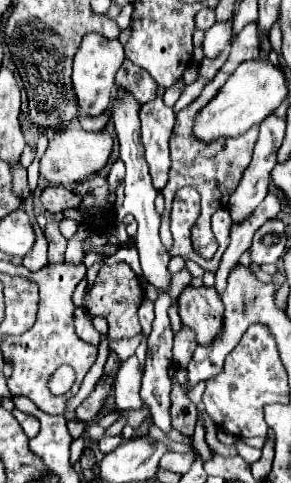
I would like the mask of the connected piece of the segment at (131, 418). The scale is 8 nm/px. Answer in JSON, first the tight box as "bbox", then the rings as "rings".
{"bbox":[104,405,150,437],"rings":[[[142,405],[140,409],[130,409],[130,411],[120,411],[120,417],[116,419],[116,423],[112,423],[104,437],[114,437],[114,435],[122,435],[122,429],[126,425],[132,425],[134,429],[138,429],[144,421],[150,421],[150,409],[146,405]]]}

